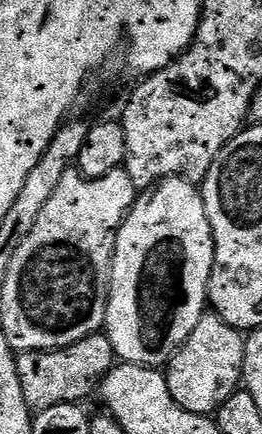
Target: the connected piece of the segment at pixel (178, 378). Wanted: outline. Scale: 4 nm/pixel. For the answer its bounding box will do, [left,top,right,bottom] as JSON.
[164,313,245,416]

